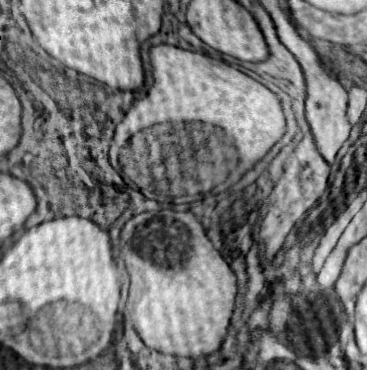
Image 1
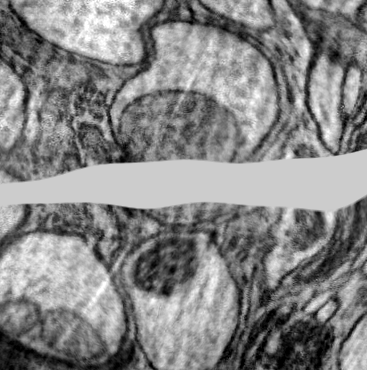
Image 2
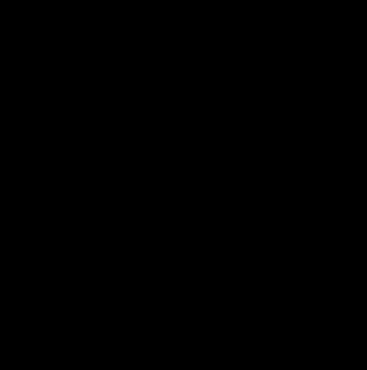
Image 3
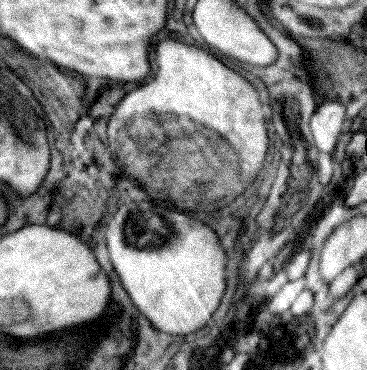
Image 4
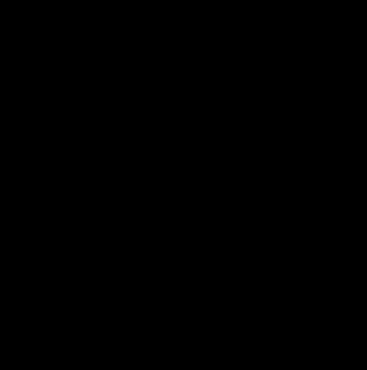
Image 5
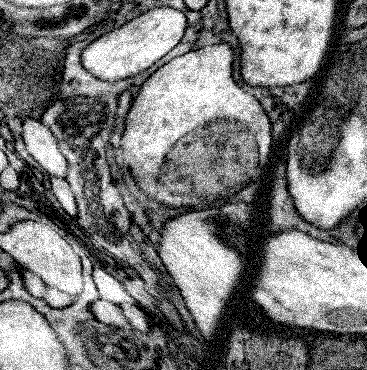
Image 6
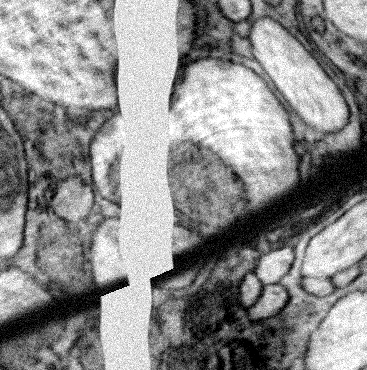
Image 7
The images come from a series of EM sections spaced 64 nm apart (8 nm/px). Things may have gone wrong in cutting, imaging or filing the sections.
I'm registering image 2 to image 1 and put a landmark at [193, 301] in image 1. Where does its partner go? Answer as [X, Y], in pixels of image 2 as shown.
[204, 324]

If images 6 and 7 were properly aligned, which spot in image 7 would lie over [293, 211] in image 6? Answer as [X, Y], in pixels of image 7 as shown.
[15, 245]

